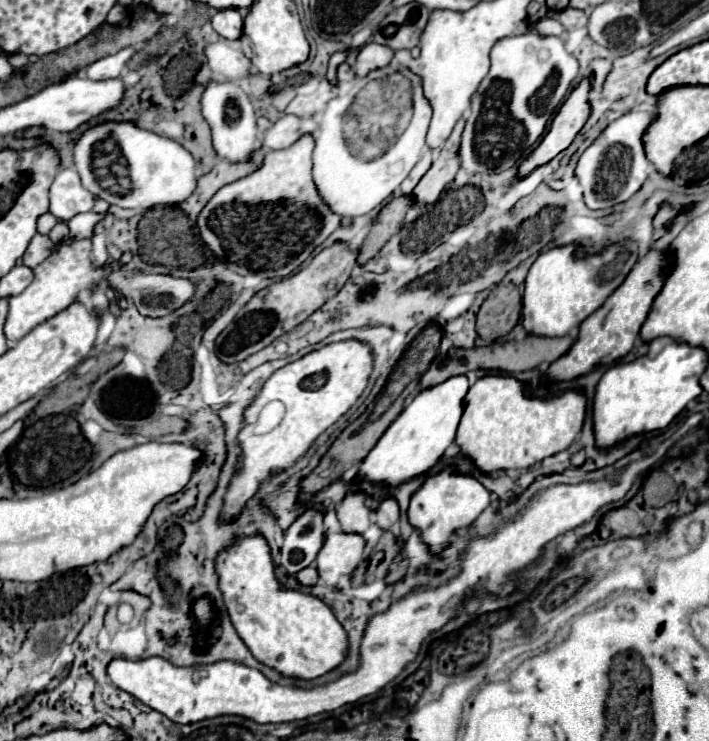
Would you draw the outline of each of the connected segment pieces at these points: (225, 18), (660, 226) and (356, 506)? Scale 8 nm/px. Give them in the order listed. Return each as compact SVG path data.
M222 9L212 17L212 27L226 39L240 39L244 19L236 9Z
M662 205L660 207L658 215L654 217L654 239L662 237L668 231L668 227L670 227L670 223L676 215L678 215L678 209L674 209L672 205Z
M364 493L348 495L336 507L336 515L338 515L338 521L342 525L342 531L362 535L370 527L370 507L366 505Z

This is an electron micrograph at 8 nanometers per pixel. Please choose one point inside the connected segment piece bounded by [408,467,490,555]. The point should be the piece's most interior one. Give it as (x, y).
(447, 501)

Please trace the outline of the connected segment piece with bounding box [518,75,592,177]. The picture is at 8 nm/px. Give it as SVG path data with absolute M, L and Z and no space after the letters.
M592 75L582 79L580 85L568 95L564 105L556 113L550 131L544 135L540 147L520 165L520 173L518 173L520 177L528 175L542 163L548 163L552 157L556 157L574 141L574 137L584 127L590 115L590 103L588 103L590 91L592 91Z

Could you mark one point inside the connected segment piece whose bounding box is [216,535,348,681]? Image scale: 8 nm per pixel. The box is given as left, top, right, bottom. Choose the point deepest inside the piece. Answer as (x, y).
(295, 633)

